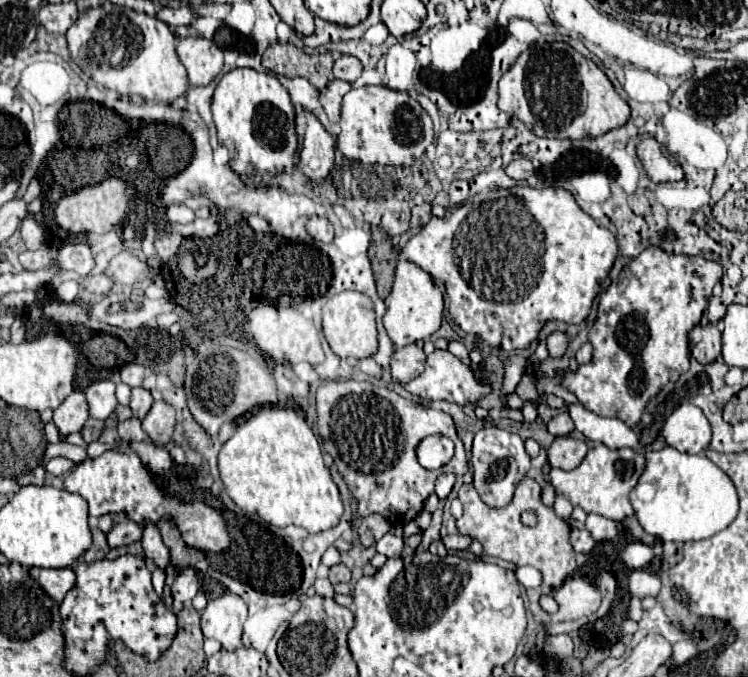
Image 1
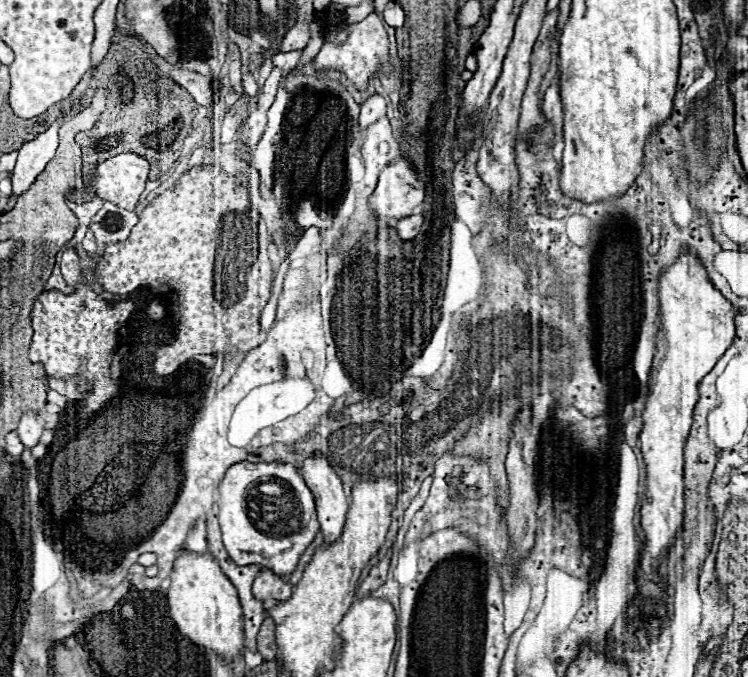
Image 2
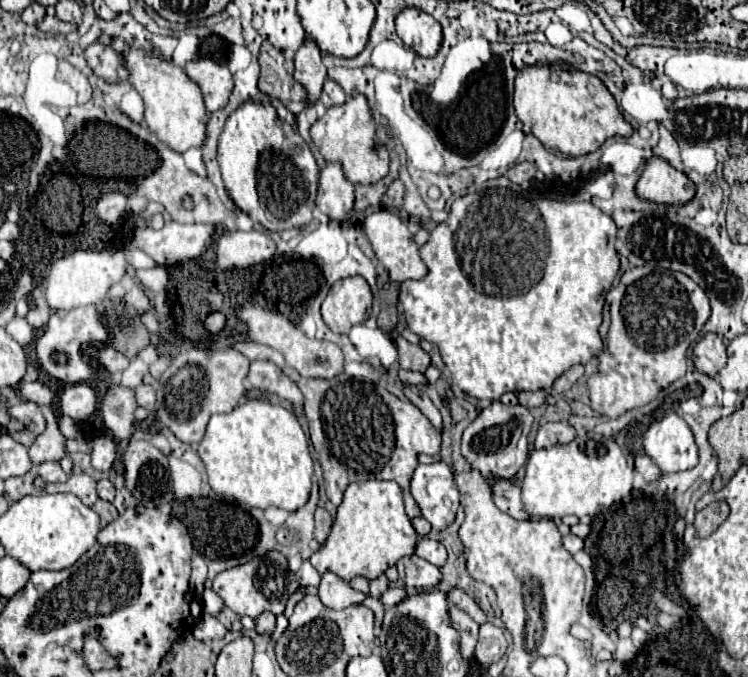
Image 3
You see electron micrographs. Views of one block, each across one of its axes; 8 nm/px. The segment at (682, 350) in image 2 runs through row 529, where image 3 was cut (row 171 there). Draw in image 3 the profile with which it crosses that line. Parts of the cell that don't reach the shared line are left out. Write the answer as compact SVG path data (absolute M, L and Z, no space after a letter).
M652 156L636 184L636 194L658 204L686 204L694 198L694 182L664 158Z

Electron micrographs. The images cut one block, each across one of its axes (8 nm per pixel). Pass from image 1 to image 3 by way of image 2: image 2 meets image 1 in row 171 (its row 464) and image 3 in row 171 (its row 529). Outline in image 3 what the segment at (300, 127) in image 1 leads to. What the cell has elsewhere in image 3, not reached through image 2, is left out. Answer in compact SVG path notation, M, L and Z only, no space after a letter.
M330 162L320 170L316 206L330 218L344 220L350 216L354 204L354 184L344 176L338 162Z

